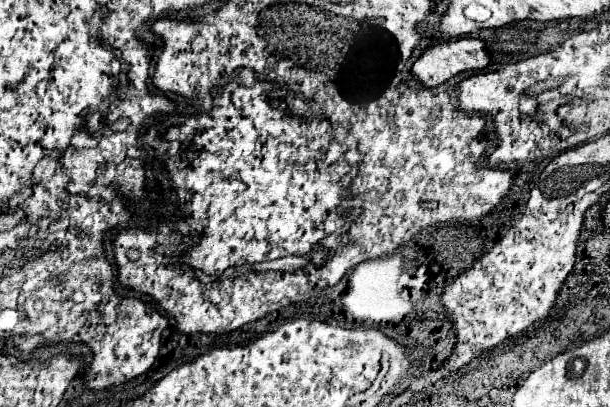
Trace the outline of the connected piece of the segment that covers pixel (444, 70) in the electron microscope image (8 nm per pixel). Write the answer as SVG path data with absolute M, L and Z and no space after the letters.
M463 38L455 42L437 42L413 64L417 76L427 88L439 86L461 72L477 72L491 64L491 56L477 38Z

